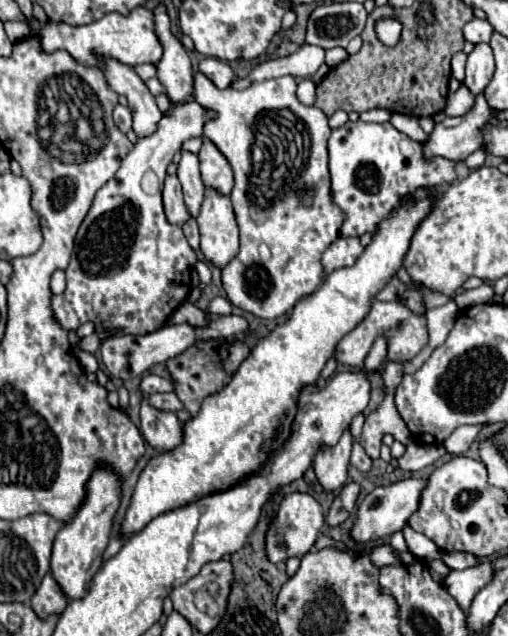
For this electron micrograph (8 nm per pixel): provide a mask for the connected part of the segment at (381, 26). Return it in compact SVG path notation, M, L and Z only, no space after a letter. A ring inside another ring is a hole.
M390 16L390 18L380 18L376 24L374 24L374 30L376 30L376 36L382 44L386 46L396 46L400 42L400 34L402 34L402 24L396 16Z

